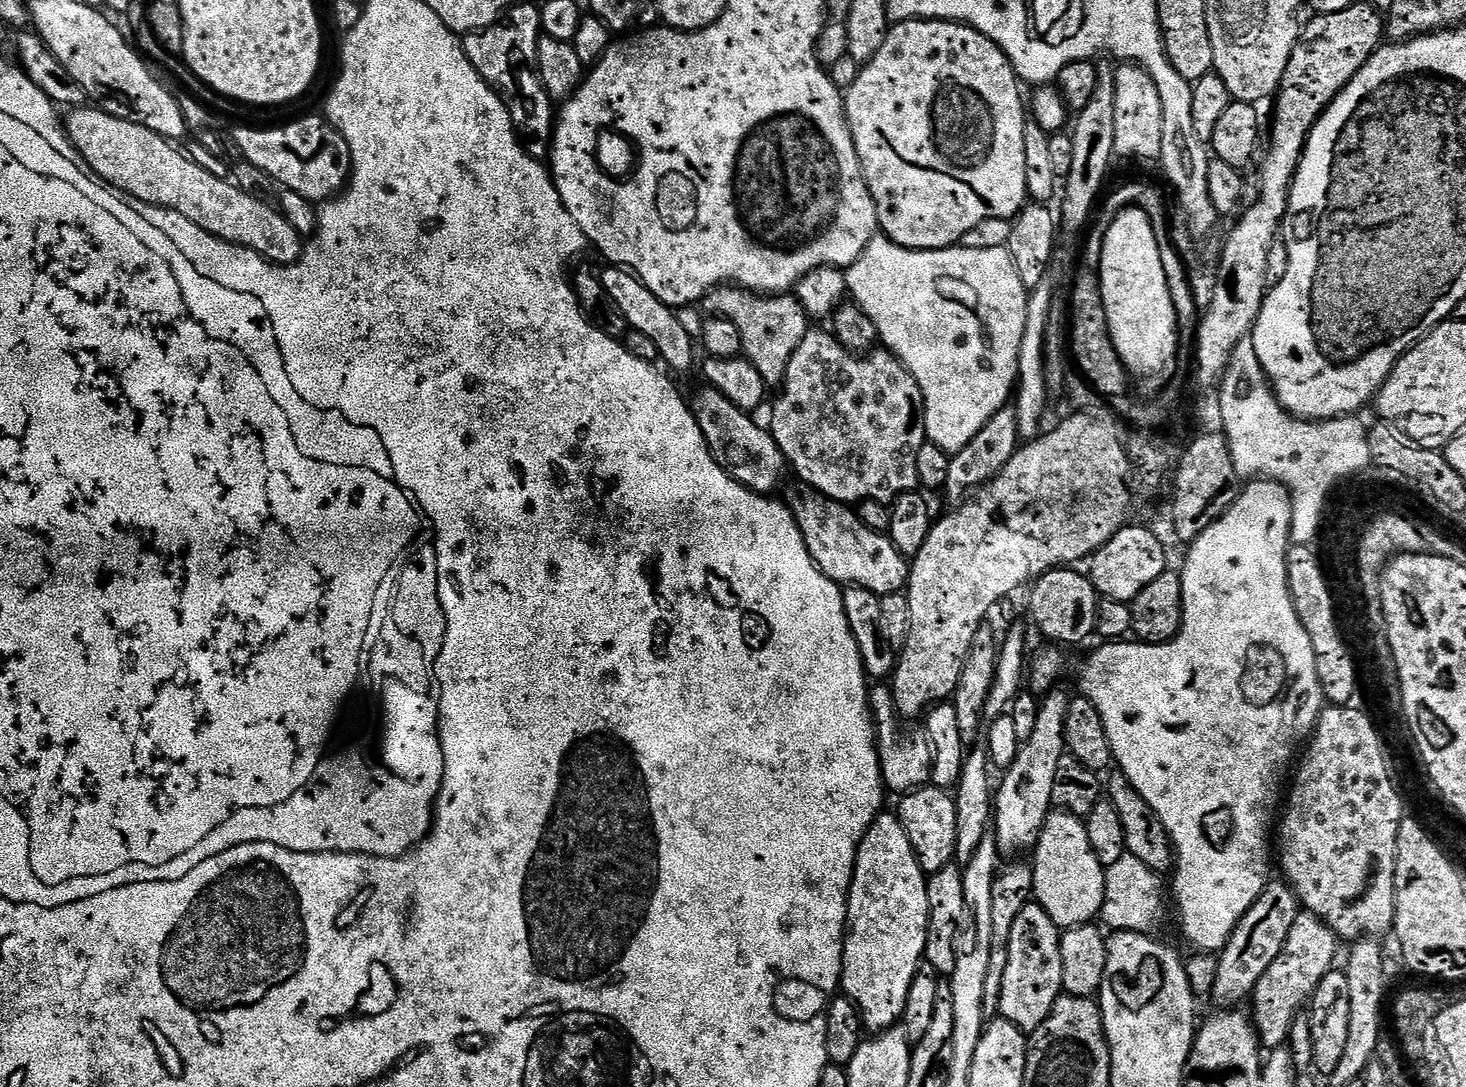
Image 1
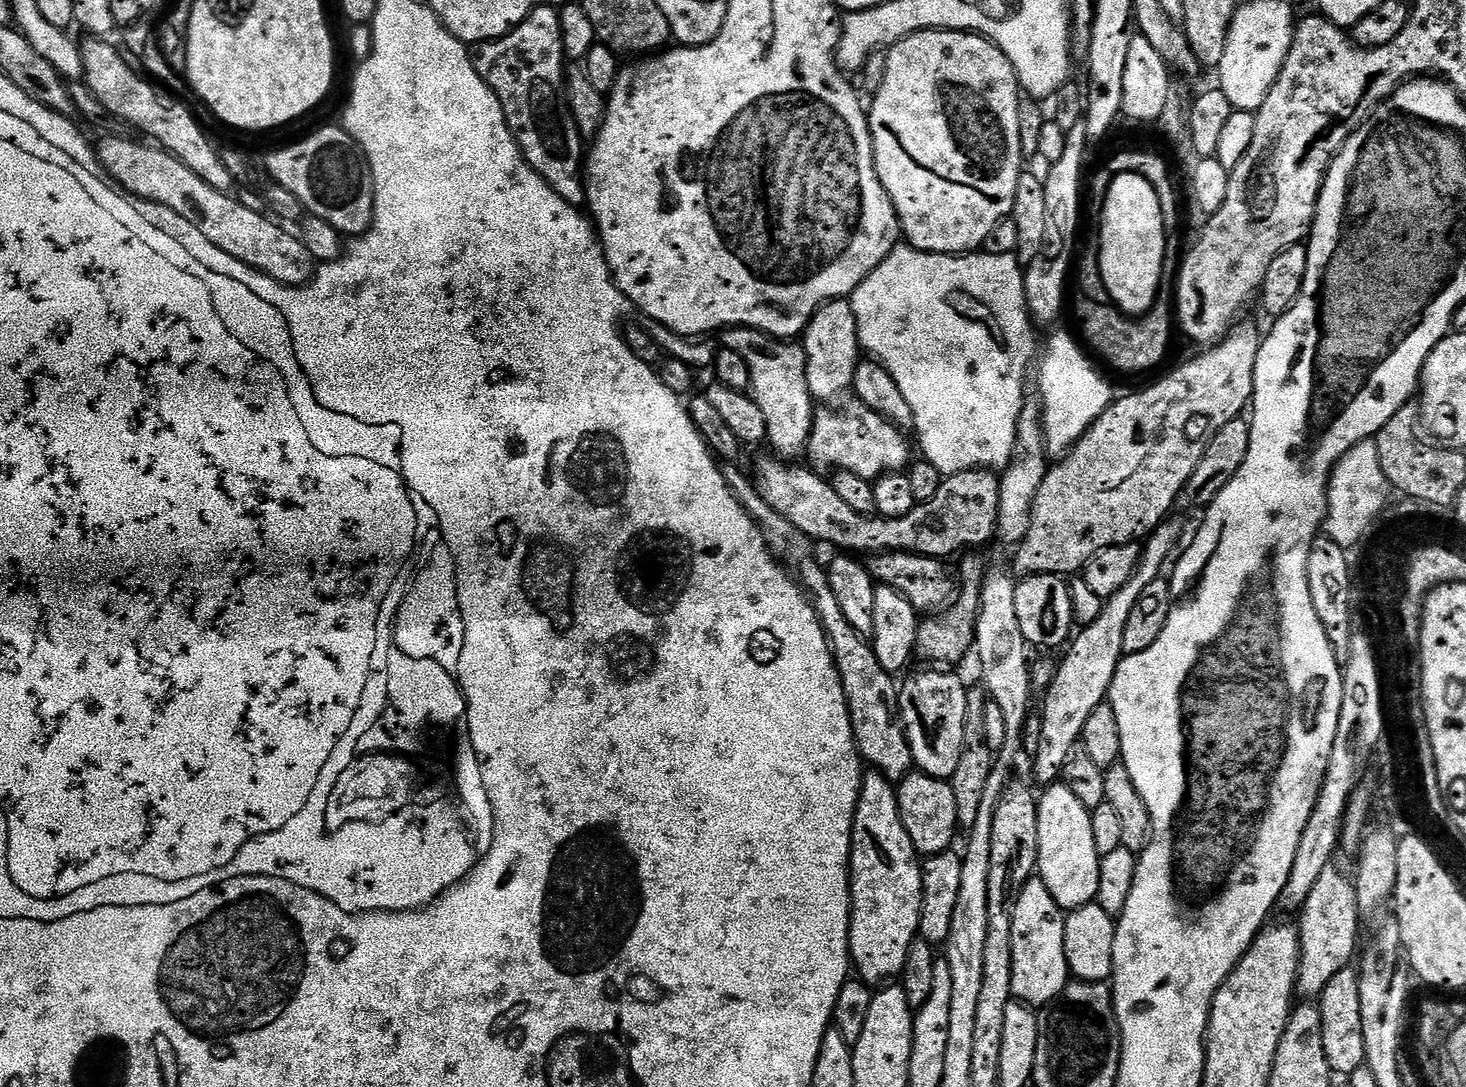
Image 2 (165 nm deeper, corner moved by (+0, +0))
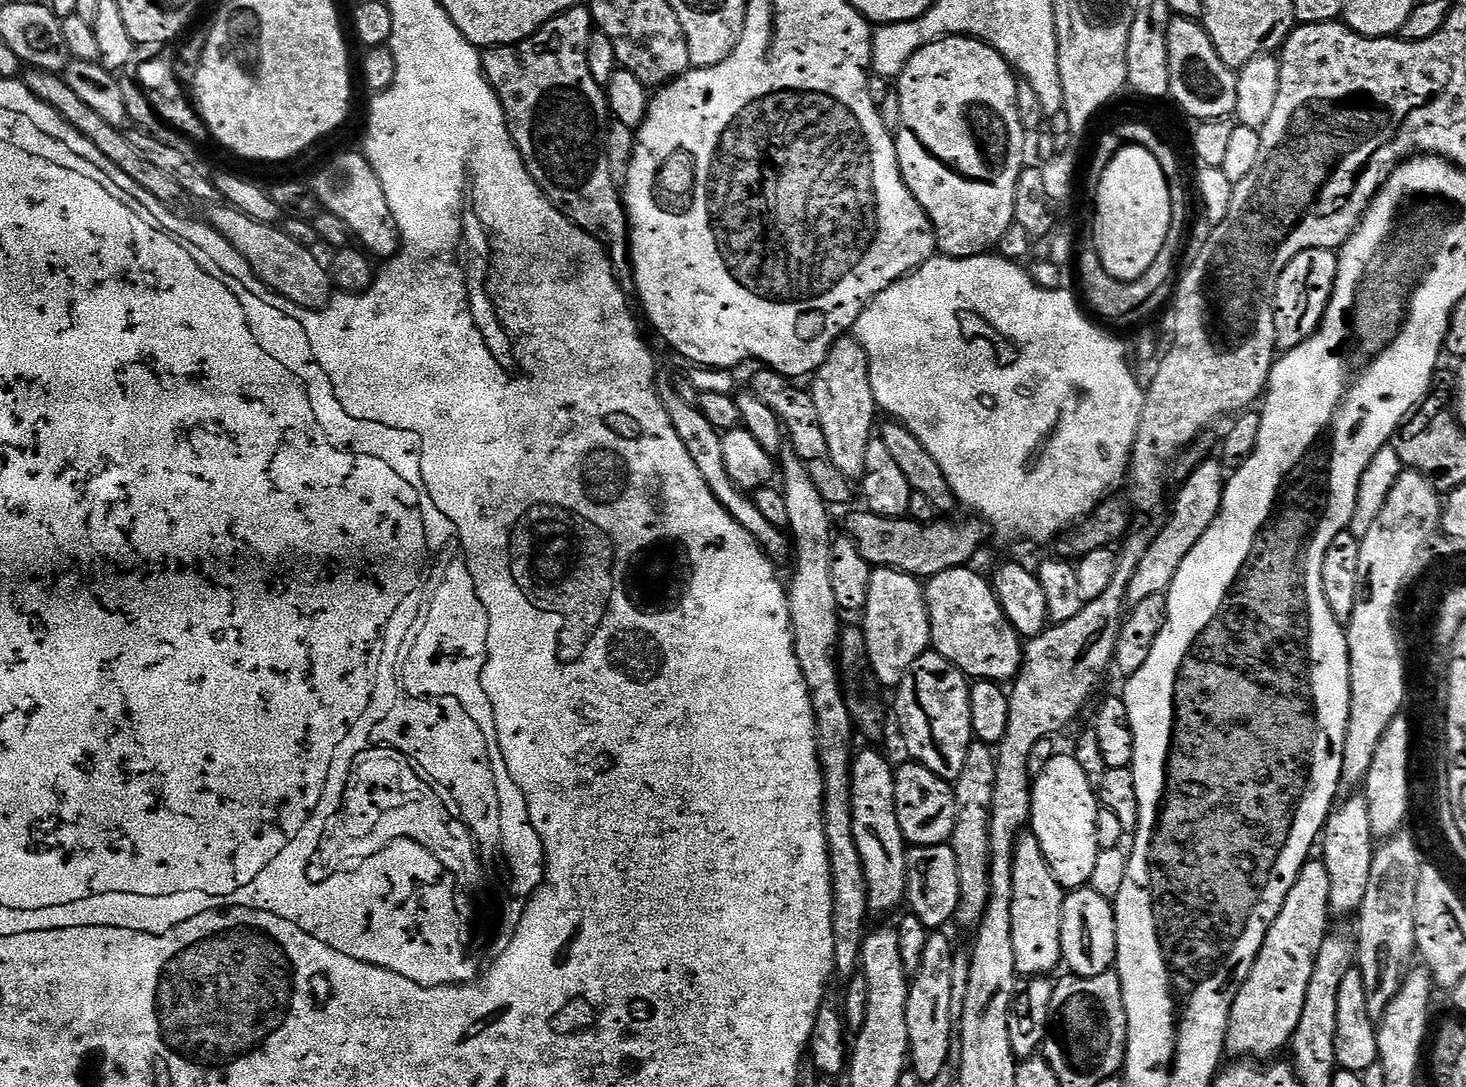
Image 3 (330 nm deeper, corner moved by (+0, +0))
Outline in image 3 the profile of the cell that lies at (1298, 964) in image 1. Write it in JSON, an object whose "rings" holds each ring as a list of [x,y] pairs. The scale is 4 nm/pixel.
{"rings":[[[1362,794],[1349,796],[1352,796],[1349,800],[1341,799],[1333,807],[1322,833],[1322,859],[1326,872],[1330,874],[1328,906],[1333,917],[1351,917],[1359,913],[1362,898],[1366,898],[1366,885],[1370,882],[1370,866],[1374,851],[1374,837],[1370,830],[1370,806]]]}

